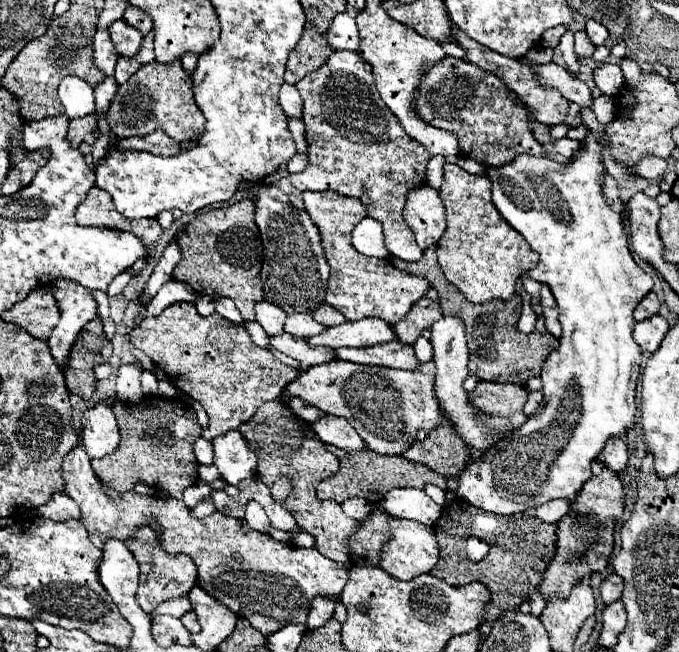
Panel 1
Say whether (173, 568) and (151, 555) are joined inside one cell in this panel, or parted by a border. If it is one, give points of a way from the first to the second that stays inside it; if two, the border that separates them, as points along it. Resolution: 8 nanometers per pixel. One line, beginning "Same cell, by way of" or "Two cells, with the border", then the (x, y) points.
Same cell, by way of (163, 559)

